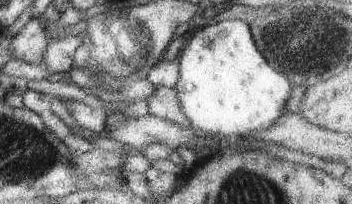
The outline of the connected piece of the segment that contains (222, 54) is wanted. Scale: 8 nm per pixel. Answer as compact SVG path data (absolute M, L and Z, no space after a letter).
M228 19L200 27L192 35L186 35L176 61L179 77L173 87L176 88L180 110L194 129L242 137L248 131L269 127L274 120L287 113L283 107L292 85L284 75L268 67L252 40L248 22Z

